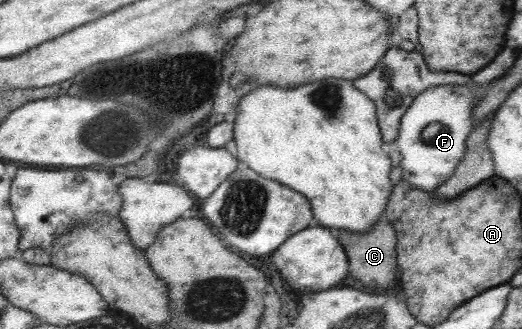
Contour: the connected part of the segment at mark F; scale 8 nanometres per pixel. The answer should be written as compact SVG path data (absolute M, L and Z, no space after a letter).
M456 85L432 86L423 90L401 116L398 136L393 144L400 154L402 178L418 190L434 191L455 172L463 160L467 137L473 129L475 104L480 90Z

